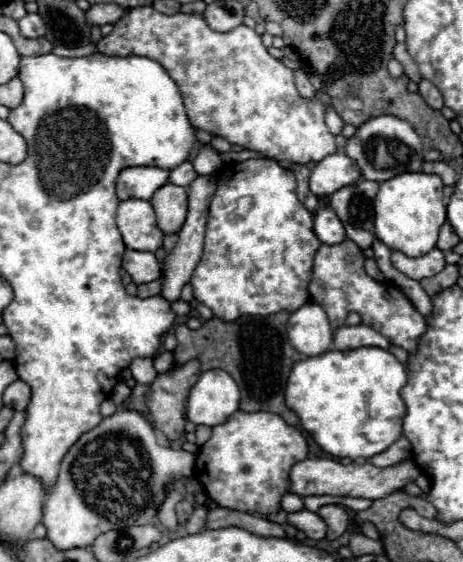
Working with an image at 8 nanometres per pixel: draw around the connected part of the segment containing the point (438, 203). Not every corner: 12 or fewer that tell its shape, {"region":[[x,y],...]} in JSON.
{"region":[[437,174],[381,182],[375,236],[431,252],[445,218]]}

